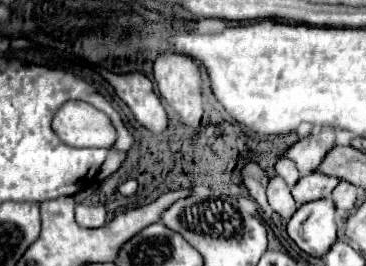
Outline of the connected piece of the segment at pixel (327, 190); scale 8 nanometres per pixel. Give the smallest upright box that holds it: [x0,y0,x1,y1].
[293,172,341,204]

